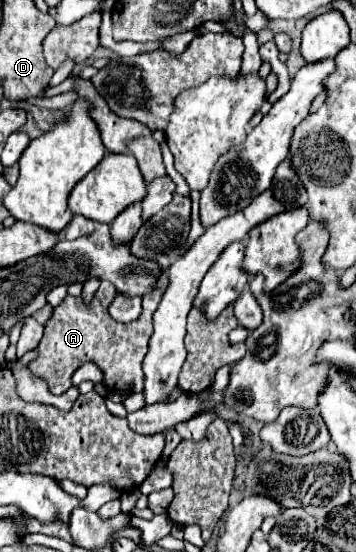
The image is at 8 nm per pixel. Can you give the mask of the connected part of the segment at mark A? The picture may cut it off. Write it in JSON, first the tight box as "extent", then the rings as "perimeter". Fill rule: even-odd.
{"extent":[28,273,168,395],"perimeter":[[[162,273],[160,279],[156,279],[156,287],[148,291],[142,299],[142,315],[132,323],[116,323],[110,313],[108,305],[114,297],[114,287],[110,283],[100,283],[100,289],[96,291],[94,299],[86,303],[82,297],[66,295],[66,299],[54,309],[52,317],[44,325],[44,337],[34,349],[38,357],[28,363],[28,369],[44,379],[54,395],[62,395],[70,389],[72,373],[84,365],[86,361],[94,361],[104,371],[104,385],[110,391],[128,391],[138,393],[142,391],[142,375],[140,365],[144,355],[148,353],[148,339],[152,335],[152,315],[168,289],[168,275]]]}

